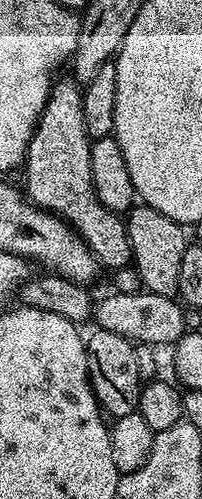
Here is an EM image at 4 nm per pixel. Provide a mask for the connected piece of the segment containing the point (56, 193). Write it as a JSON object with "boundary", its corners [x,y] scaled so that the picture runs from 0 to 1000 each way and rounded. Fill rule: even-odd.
{"boundary":[[[376,158],[277,162],[223,218],[203,222],[144,297],[124,303],[114,383],[183,415],[366,451],[505,539],[634,537],[658,527],[658,495],[624,443],[584,427],[530,421],[530,413],[470,397],[401,401],[401,385],[441,389],[460,381],[441,307],[450,283],[411,244],[406,190]]]}

